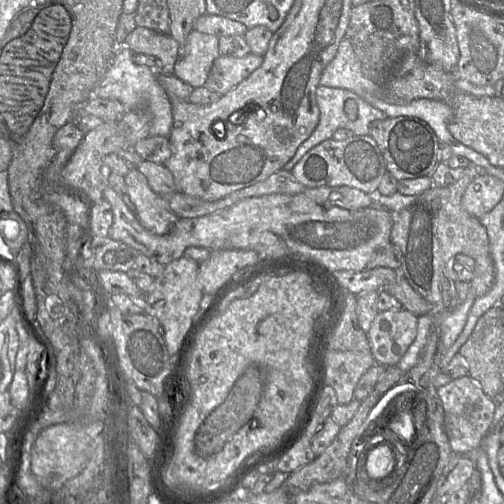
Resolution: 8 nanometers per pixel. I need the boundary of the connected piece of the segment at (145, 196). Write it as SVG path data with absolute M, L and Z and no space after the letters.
M136 167L126 174L125 184L141 225L153 234L168 234L179 218L170 210L166 199L150 188L147 178Z

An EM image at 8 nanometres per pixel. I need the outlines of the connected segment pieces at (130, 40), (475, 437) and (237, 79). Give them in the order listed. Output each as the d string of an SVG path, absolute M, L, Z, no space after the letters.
M137 26L127 36L124 45L134 53L150 55L159 59L161 71L158 74L174 74L174 66L181 55L181 46L170 34L162 34L146 27Z
M469 376L451 379L437 389L444 411L444 427L452 452L466 454L478 448L491 430L496 401L489 398Z
M252 52L243 57L220 55L214 61L204 86L223 96L257 70L263 59L264 56Z

